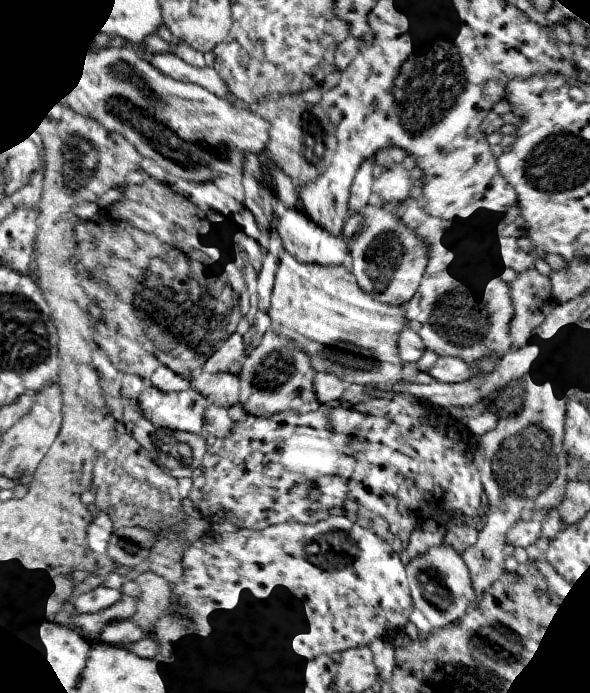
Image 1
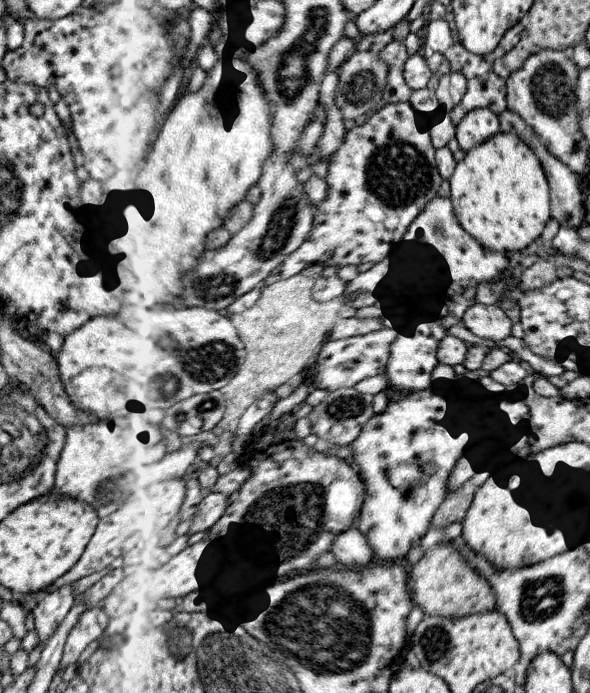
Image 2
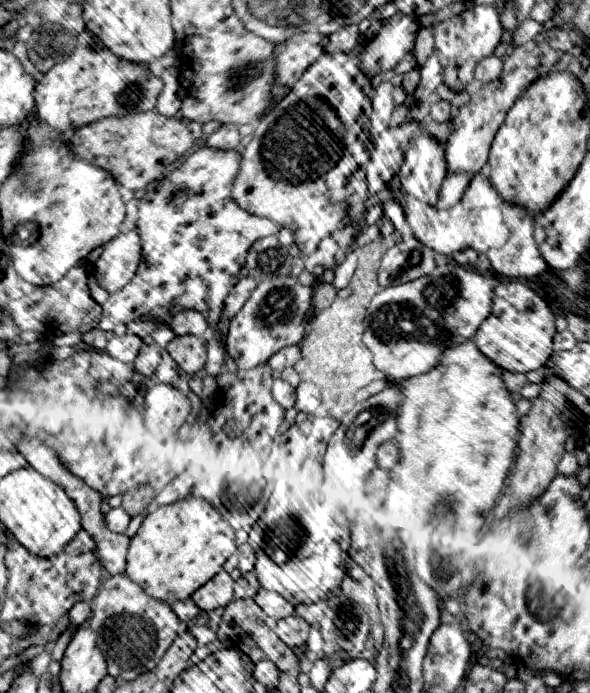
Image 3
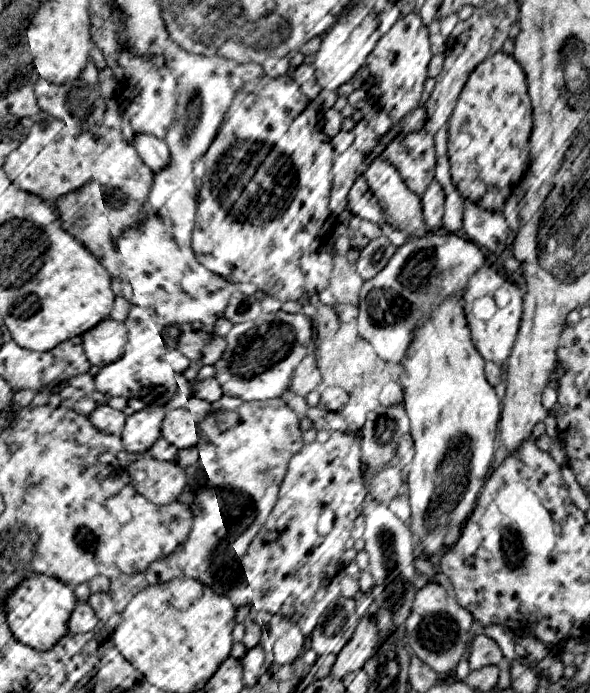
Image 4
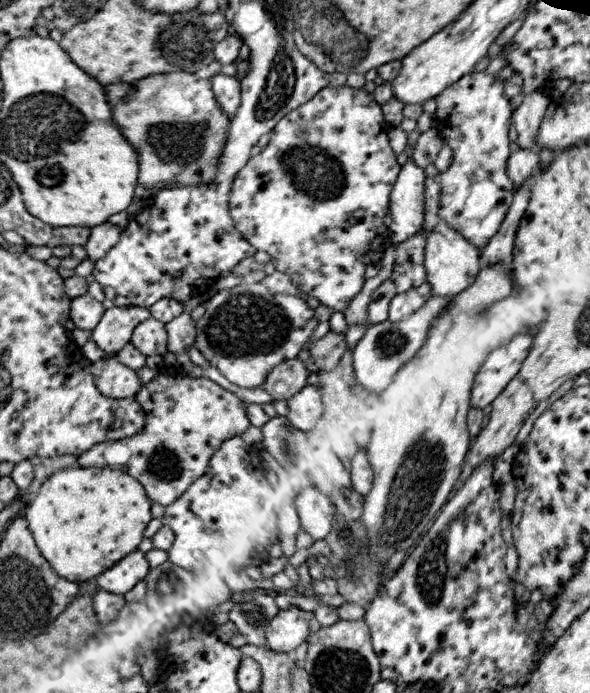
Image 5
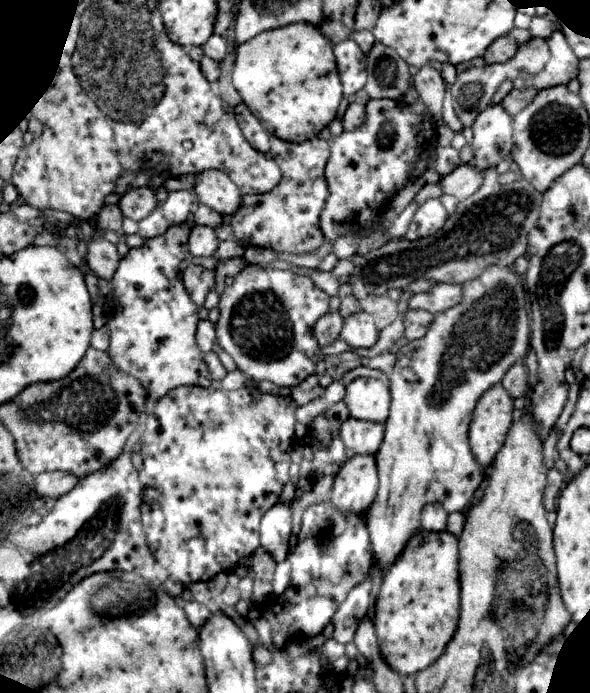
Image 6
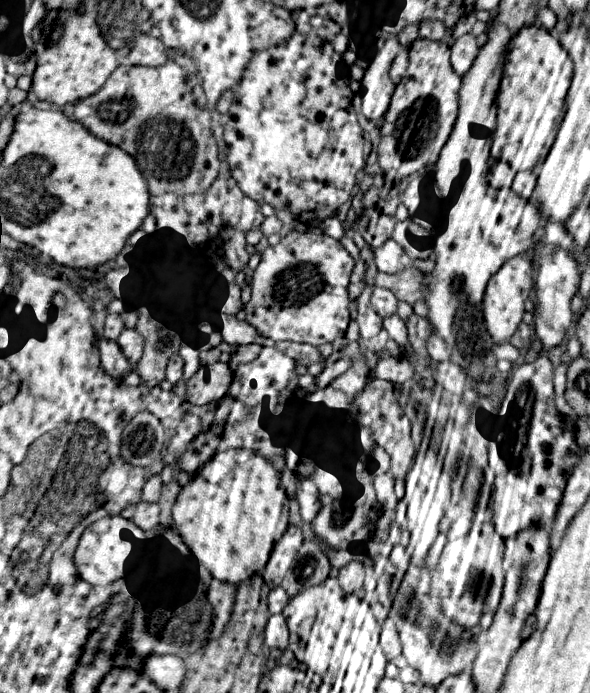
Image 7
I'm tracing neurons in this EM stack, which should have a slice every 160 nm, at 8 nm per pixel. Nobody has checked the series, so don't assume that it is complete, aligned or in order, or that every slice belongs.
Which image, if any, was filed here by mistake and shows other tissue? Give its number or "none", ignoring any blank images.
1

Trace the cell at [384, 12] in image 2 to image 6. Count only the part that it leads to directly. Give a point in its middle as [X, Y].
[491, 129]

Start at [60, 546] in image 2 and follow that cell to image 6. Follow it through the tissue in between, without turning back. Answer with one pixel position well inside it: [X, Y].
[416, 616]

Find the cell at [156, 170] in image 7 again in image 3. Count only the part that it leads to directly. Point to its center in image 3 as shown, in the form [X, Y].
[137, 148]

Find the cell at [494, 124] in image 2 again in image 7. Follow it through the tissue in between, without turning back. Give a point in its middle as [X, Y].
[273, 574]

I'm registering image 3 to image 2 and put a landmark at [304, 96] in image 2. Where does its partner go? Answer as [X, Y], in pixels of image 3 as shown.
[392, 597]

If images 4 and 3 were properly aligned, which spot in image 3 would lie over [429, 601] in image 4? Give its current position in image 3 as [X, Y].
[441, 634]

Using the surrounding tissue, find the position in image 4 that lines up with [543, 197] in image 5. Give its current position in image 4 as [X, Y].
[466, 130]

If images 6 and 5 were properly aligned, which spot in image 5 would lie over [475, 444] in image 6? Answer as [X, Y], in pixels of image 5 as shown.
[498, 360]

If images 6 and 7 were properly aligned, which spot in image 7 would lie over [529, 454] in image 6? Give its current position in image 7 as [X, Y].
[549, 273]

